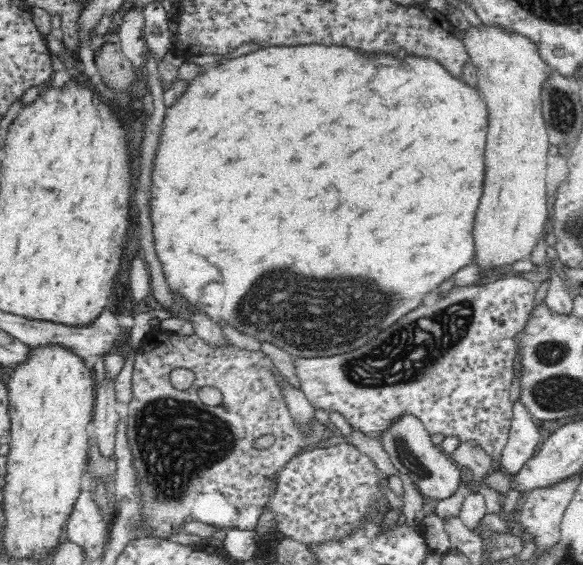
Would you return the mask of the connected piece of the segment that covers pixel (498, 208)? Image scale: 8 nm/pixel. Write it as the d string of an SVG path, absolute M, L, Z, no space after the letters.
M496 24L470 26L462 34L468 58L476 65L476 86L488 107L484 194L474 224L476 264L483 276L494 268L528 258L544 231L549 131L542 112L542 88L554 75L539 47L526 36Z

